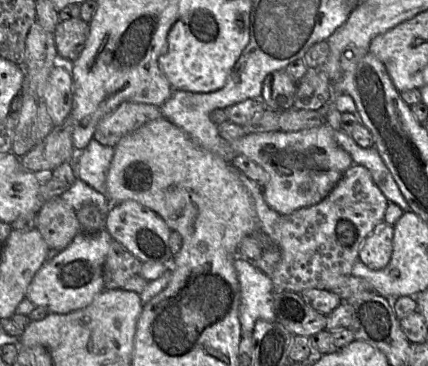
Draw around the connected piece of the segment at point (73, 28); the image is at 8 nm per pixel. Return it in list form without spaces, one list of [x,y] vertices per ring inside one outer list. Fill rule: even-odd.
[[[81,19],[60,21],[54,32],[59,60],[76,60],[85,47],[89,32],[89,23]]]

